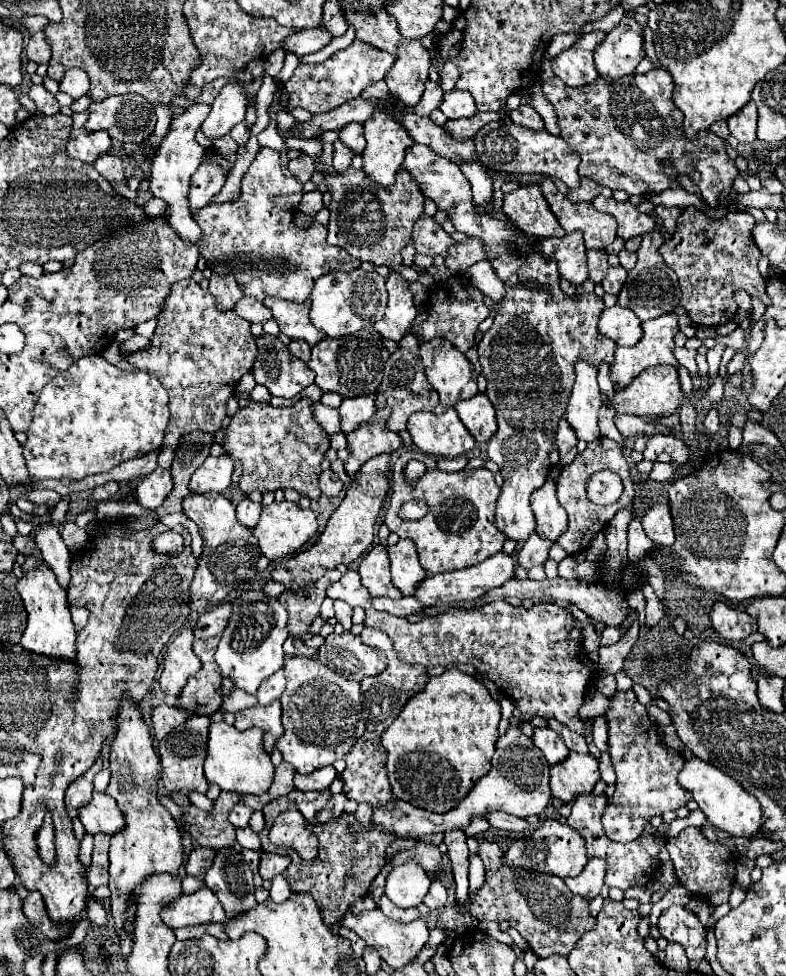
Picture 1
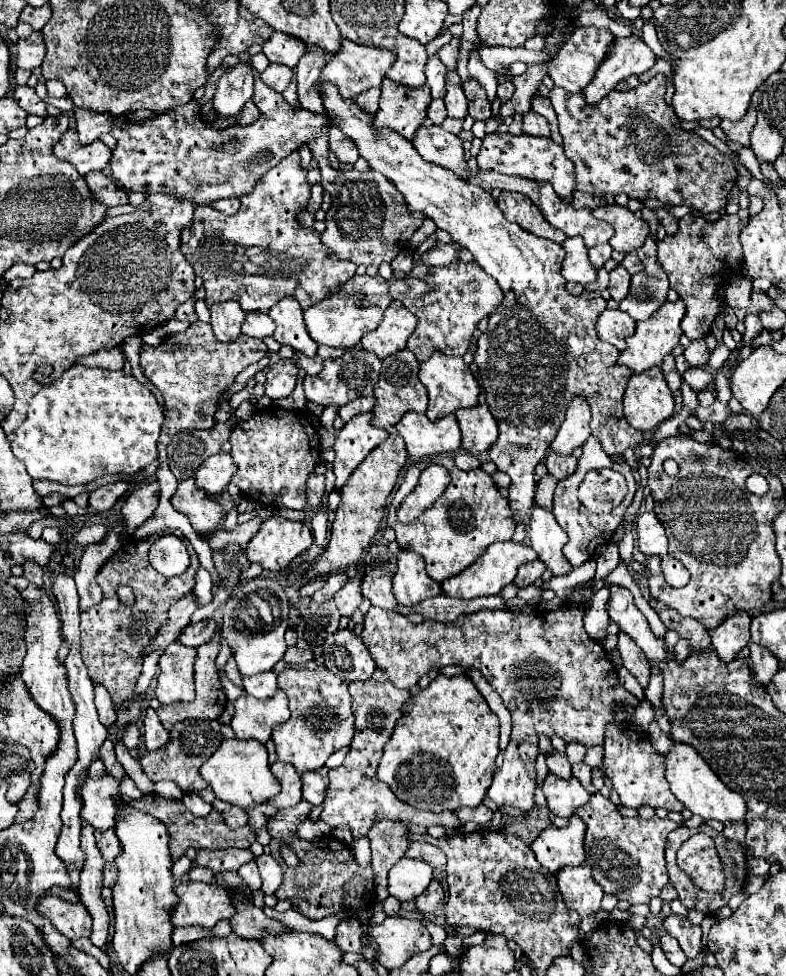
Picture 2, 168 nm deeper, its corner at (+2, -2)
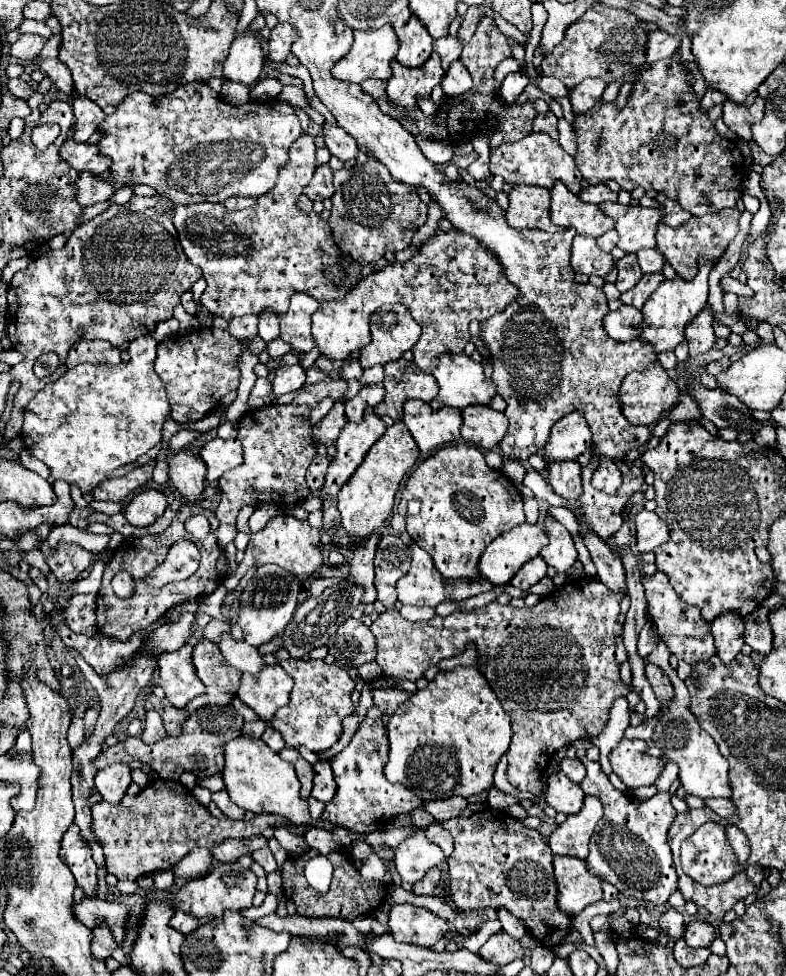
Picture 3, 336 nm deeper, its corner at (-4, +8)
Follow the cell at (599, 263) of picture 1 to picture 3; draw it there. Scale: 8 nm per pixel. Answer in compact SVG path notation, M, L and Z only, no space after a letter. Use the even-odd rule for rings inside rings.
M611 229L611 231L607 231L605 235L601 235L601 237L597 239L597 245L599 245L603 251L609 253L609 251L617 245L617 231Z

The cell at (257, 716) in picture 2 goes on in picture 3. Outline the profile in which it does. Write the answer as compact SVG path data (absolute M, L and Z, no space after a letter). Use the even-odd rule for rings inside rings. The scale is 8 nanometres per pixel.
M267 665L259 675L243 675L237 697L263 721L271 721L275 711L289 703L293 679L279 667Z

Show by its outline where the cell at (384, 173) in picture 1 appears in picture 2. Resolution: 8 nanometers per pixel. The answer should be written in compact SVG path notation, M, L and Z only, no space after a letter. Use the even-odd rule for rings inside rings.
M383 79L379 111L375 113L375 129L393 129L405 139L413 141L415 131L427 117L427 107L431 103L429 87L411 89L405 85L395 85L391 79Z

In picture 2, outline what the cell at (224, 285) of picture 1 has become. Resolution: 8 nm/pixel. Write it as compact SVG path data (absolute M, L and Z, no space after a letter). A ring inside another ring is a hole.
M223 301L211 309L211 325L219 341L235 341L241 335L243 321L245 313L235 301Z

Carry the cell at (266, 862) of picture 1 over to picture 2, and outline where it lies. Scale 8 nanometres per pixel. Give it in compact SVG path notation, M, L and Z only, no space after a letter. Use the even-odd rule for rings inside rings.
M267 853L257 857L255 863L257 863L261 879L263 879L261 891L265 895L273 895L277 891L277 887L281 885L281 865L271 855L267 855Z

